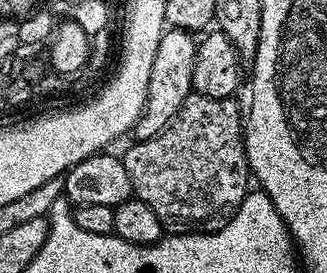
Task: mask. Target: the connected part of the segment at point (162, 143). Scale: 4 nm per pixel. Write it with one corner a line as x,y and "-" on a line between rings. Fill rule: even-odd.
193,92
184,101
182,108
178,108
178,112
166,124
166,128
162,128
162,132
158,132
158,136
150,136
150,140
142,140
141,142
133,141
131,143
132,147
126,152
123,151
122,157
126,164
126,172
130,172
133,195
143,200
150,208
154,208
154,216
158,216
158,220
164,225
168,234
213,234
214,231
222,229
231,220
234,212
242,204
242,200
248,195
250,171
248,169
248,157
244,151
242,106
239,106
236,101
235,97
211,98

